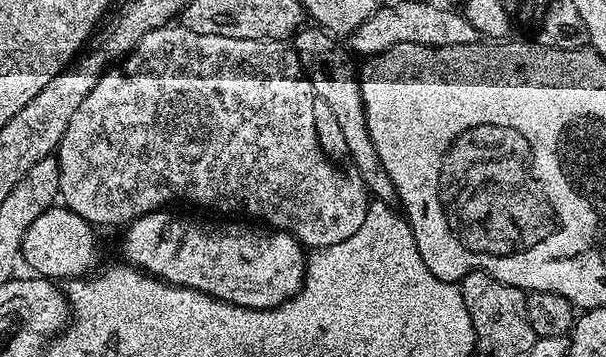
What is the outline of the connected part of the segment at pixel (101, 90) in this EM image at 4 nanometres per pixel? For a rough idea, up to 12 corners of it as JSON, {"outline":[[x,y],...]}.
{"outline":[[151,29],[75,109],[60,202],[172,199],[339,245],[288,42]]}

